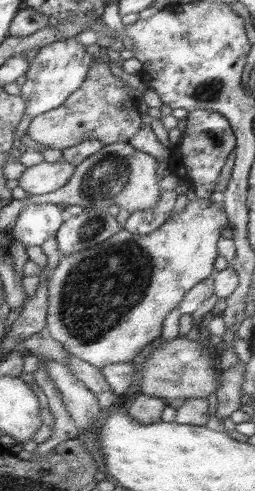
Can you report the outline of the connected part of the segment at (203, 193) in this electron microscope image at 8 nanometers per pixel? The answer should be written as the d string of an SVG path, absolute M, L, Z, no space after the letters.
M196 109L190 111L184 131L175 135L174 144L170 148L169 169L178 178L190 182L195 187L197 197L211 197L220 177L220 169L226 163L226 157L236 147L238 139L232 135L231 122L212 110Z

